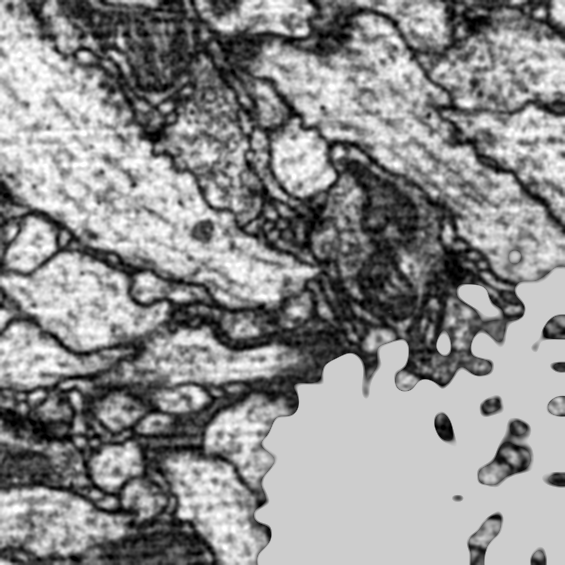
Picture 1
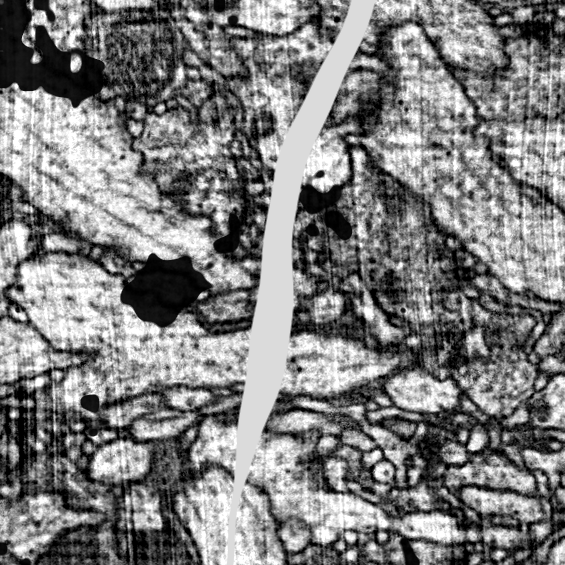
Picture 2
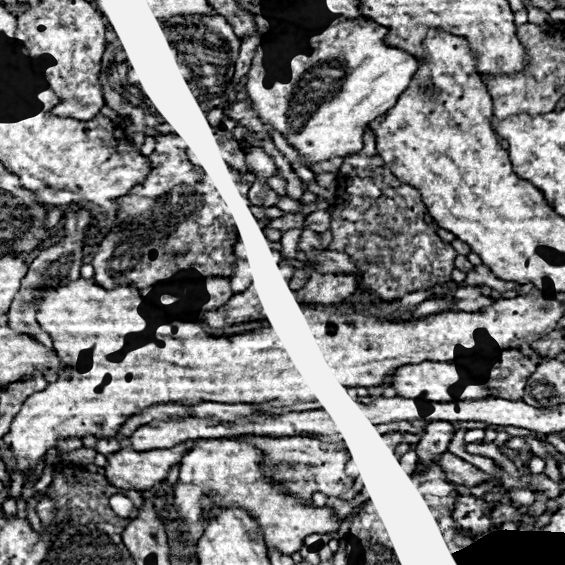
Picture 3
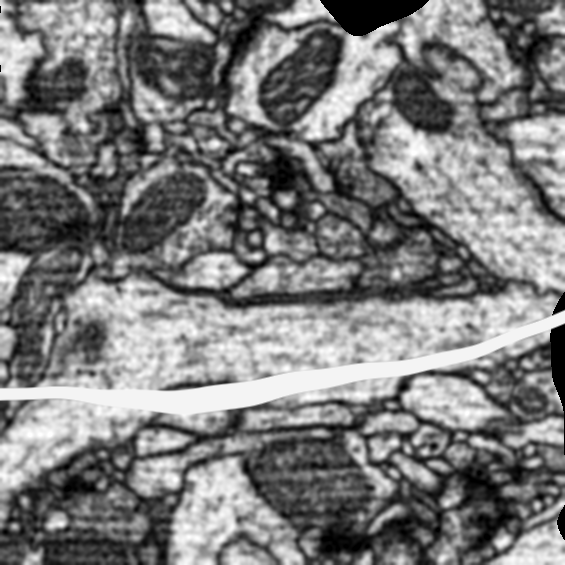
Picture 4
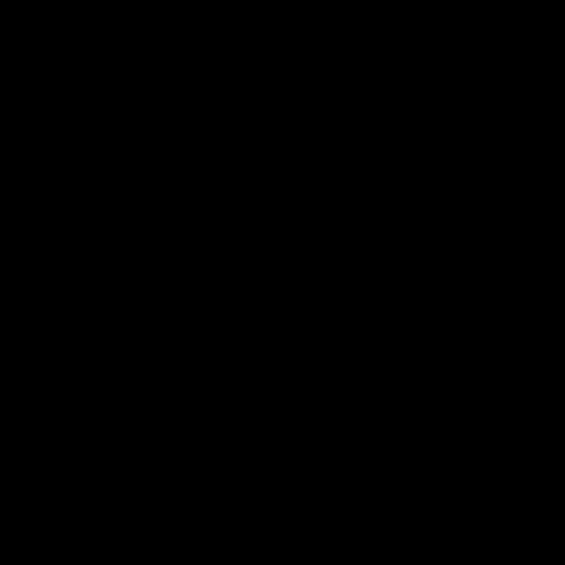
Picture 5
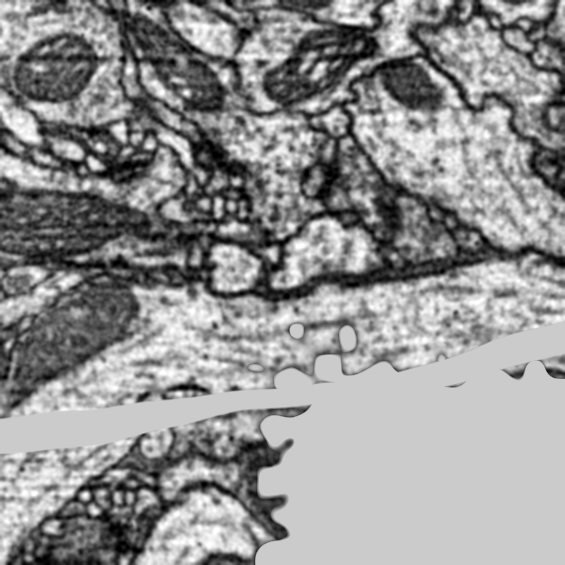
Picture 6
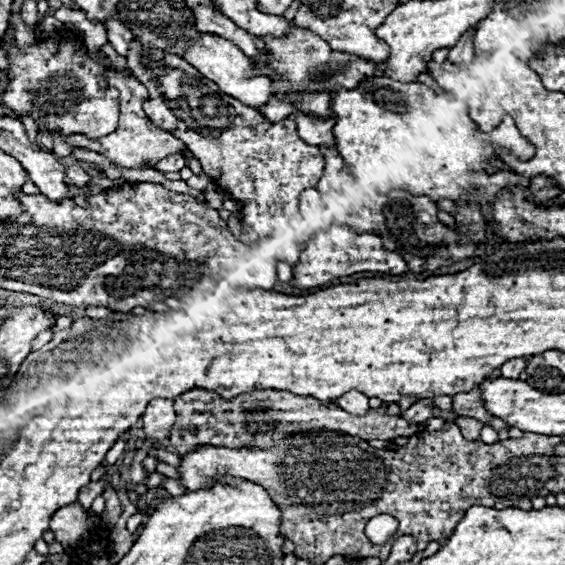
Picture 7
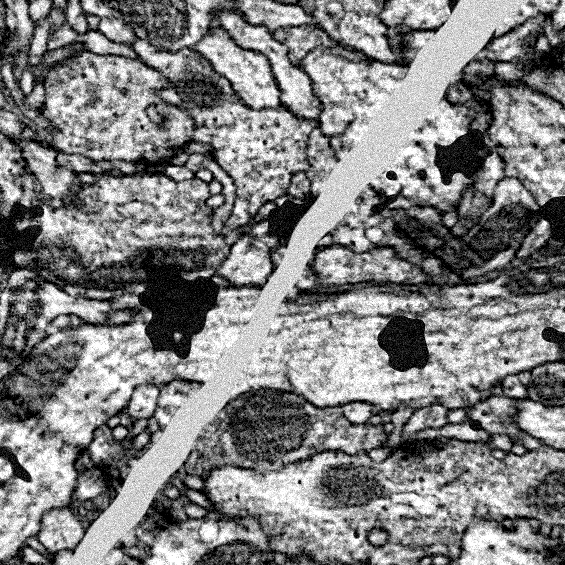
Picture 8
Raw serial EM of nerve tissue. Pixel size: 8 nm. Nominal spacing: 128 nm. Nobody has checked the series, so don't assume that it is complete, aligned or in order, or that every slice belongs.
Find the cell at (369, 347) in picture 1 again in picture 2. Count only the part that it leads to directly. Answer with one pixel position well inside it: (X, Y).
(382, 332)

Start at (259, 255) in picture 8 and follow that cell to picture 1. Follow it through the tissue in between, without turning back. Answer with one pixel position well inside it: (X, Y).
(148, 288)

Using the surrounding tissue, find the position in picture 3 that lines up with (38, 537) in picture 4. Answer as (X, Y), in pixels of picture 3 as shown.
(34, 533)

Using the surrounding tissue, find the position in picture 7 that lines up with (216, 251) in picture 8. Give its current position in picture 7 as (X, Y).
(219, 264)

